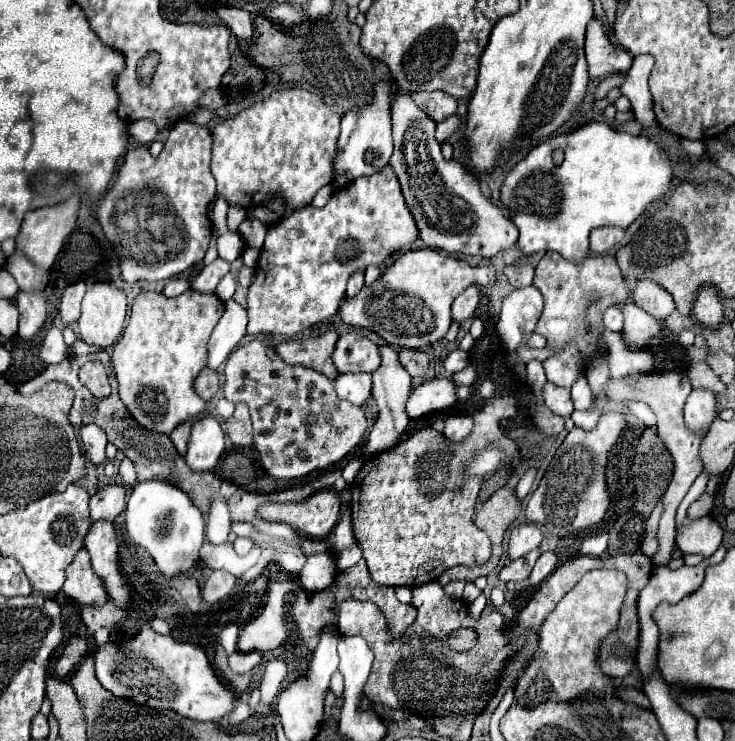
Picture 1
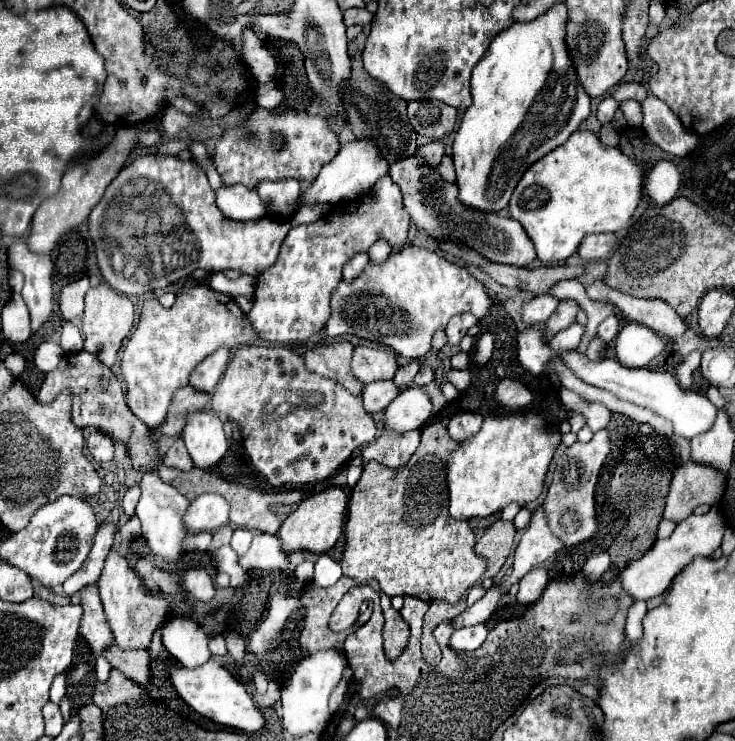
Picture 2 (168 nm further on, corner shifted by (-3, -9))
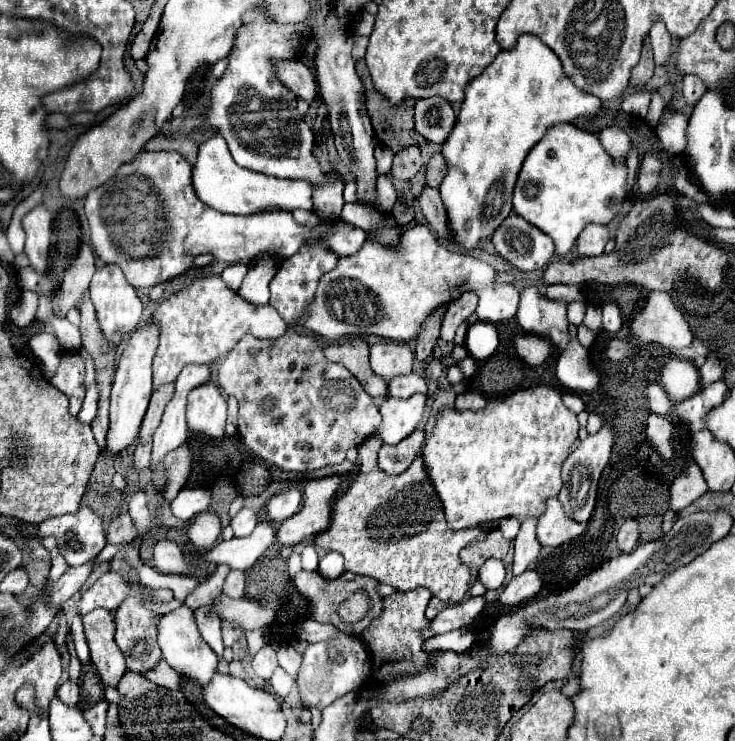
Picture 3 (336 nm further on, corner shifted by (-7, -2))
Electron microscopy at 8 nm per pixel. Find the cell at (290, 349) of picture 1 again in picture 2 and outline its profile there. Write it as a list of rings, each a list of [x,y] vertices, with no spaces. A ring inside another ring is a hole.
[[[336,343],[336,345],[306,351],[304,361],[310,371],[324,377],[332,377],[334,381],[340,381],[346,389],[350,389],[350,393],[360,395],[364,389],[364,383],[356,381],[350,369],[352,353],[354,353],[354,347],[350,343]]]

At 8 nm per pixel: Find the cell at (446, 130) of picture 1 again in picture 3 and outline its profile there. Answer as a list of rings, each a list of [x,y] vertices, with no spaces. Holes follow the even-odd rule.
[[[418,146],[400,150],[392,162],[392,176],[400,180],[412,180],[424,168],[424,160]]]

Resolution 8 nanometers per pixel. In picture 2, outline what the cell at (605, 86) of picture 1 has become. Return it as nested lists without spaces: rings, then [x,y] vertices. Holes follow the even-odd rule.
[[[624,83],[624,85],[620,85],[620,87],[612,93],[612,97],[614,97],[616,101],[634,99],[634,101],[638,101],[638,103],[642,103],[646,95],[648,95],[648,91],[646,91],[646,87],[640,85],[640,83]]]

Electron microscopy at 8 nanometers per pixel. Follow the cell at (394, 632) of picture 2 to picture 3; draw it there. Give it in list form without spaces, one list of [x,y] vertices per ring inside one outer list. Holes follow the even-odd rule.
[[[298,572],[298,574],[292,578],[292,582],[294,582],[298,594],[308,602],[308,618],[310,618],[310,620],[316,620],[316,622],[330,622],[330,624],[334,624],[334,626],[338,626],[338,628],[342,628],[342,630],[346,630],[346,632],[350,632],[350,634],[354,634],[354,636],[360,636],[360,632],[364,630],[364,624],[368,624],[368,618],[378,618],[378,614],[382,612],[384,596],[376,590],[380,582],[374,580],[374,578],[356,576],[356,574],[352,574],[352,572],[344,572],[344,574],[338,576],[336,580],[328,580],[328,578],[320,576],[318,572]],[[360,588],[370,594],[374,606],[372,606],[370,614],[368,614],[362,622],[356,622],[356,626],[348,626],[348,624],[340,622],[340,618],[338,618],[338,614],[336,614],[336,608],[338,608],[338,604],[340,604],[348,594],[352,594],[352,592],[356,592],[356,590],[360,590]]]

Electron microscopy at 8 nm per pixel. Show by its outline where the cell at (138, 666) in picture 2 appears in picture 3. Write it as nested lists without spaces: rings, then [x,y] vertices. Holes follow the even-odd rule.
[[[162,658],[158,664],[156,664],[156,668],[142,672],[142,676],[144,676],[144,678],[148,678],[150,682],[160,684],[160,686],[170,688],[170,690],[178,690],[178,686],[180,686],[178,674],[176,674],[176,672],[174,672],[174,670],[168,666],[168,662],[166,662],[164,658]]]

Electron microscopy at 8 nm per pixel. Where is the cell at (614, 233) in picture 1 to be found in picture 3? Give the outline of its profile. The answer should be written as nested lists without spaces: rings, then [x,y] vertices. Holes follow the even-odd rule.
[[[588,224],[578,236],[576,250],[580,256],[600,256],[604,252],[604,246],[608,240],[610,240],[608,226]]]

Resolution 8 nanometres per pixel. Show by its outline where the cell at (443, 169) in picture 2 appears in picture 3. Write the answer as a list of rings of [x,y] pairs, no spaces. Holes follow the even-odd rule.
[[[438,152],[438,154],[434,154],[430,160],[428,160],[428,164],[426,164],[426,184],[428,186],[432,186],[432,188],[438,188],[440,184],[442,184],[442,180],[444,180],[444,174],[448,174],[448,168],[446,168],[446,160],[444,160],[444,156]]]

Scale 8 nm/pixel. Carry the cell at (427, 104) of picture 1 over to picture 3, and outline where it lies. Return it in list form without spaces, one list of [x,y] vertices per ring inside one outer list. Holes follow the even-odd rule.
[[[432,96],[424,100],[416,100],[414,120],[416,120],[416,130],[426,140],[444,144],[456,124],[456,114],[448,100],[440,96]]]

